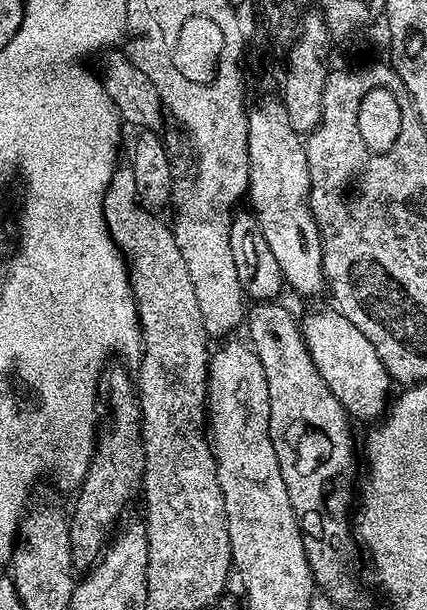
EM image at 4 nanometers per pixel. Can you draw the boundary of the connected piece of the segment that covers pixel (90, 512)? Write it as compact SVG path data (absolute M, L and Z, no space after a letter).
M115 367L106 372L105 383L111 386L111 412L107 424L102 424L95 441L90 462L83 482L78 484L79 496L75 508L70 508L71 561L76 568L87 569L98 560L109 536L120 526L124 518L123 510L131 503L131 498L140 494L143 485L145 457L141 442L141 416L136 384L127 376L123 367Z

